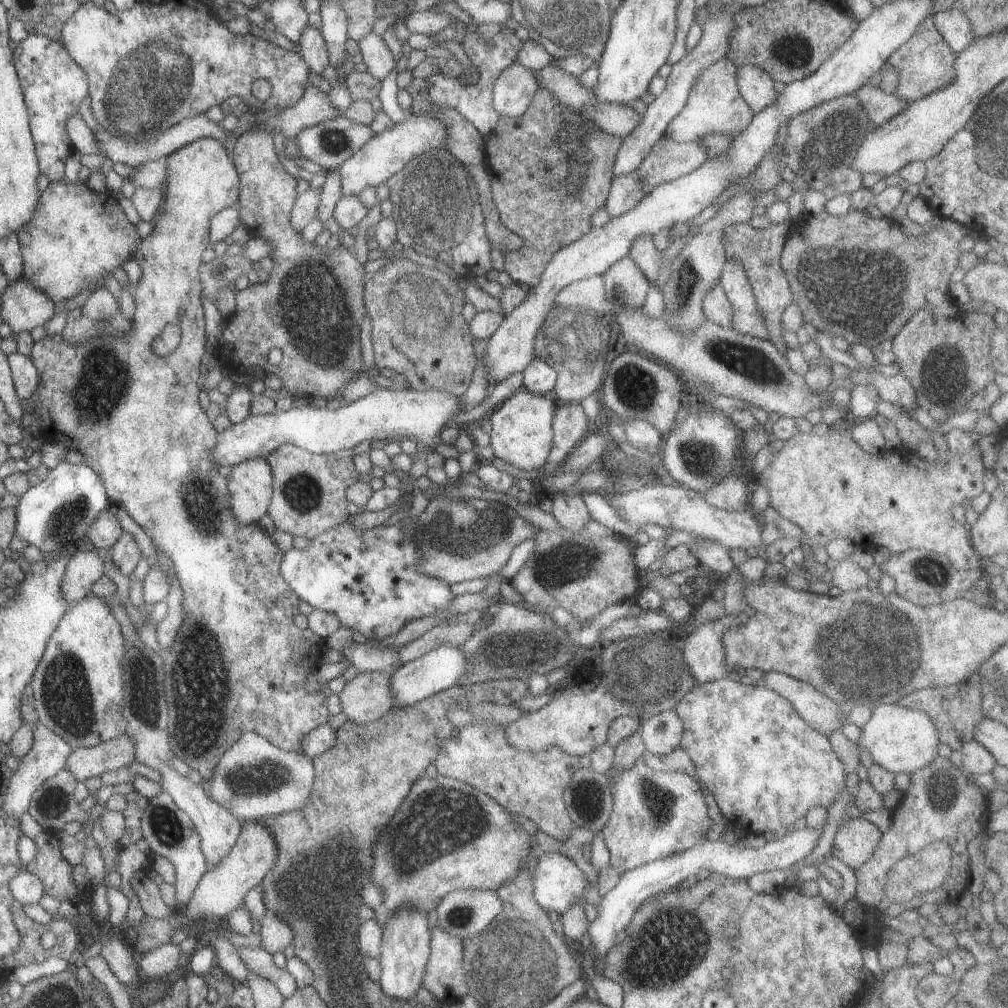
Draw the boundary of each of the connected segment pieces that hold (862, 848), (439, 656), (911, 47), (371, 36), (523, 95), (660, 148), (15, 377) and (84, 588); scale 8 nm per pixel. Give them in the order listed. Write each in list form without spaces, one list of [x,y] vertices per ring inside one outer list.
[[[851,817],[839,823],[828,856],[835,856],[848,868],[855,870],[871,858],[881,833],[877,826],[862,817]]]
[[[441,644],[419,658],[407,661],[389,675],[389,694],[392,706],[406,707],[415,704],[436,692],[457,685],[467,670],[465,652],[453,644]]]
[[[927,16],[913,32],[911,38],[898,46],[884,61],[897,74],[897,84],[891,94],[897,96],[899,100],[912,103],[939,90],[939,88],[943,88],[943,86],[947,86],[953,80],[952,66],[955,57],[949,46],[945,44],[945,40],[937,32],[932,17]]]
[[[372,32],[363,35],[357,41],[362,62],[365,64],[366,71],[379,81],[382,81],[387,74],[393,70],[396,64],[393,55],[387,44],[380,36]]]
[[[515,60],[504,68],[493,82],[493,110],[498,116],[517,117],[529,106],[537,90],[537,79],[533,71]]]
[[[662,136],[641,160],[634,170],[641,184],[643,194],[647,194],[659,184],[675,180],[705,162],[705,148],[695,141],[678,143]]]
[[[17,351],[8,354],[7,362],[17,400],[27,400],[39,382],[39,374],[28,356]]]
[[[95,550],[87,552],[72,551],[64,568],[63,578],[59,582],[59,592],[63,600],[70,603],[81,600],[103,574],[103,563]]]

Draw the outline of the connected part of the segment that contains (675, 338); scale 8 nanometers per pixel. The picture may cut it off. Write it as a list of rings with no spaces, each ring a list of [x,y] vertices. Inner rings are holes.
[[[621,310],[615,320],[627,344],[635,346],[642,354],[651,354],[664,362],[683,381],[699,384],[703,388],[698,395],[699,403],[712,401],[716,396],[731,396],[742,403],[756,406],[765,412],[775,412],[779,417],[804,418],[810,410],[821,410],[825,394],[813,394],[802,375],[791,372],[784,354],[767,340],[739,334],[731,328],[703,320],[694,331],[680,331],[667,326],[661,318],[651,318],[635,310]],[[665,330],[667,334],[661,334]]]

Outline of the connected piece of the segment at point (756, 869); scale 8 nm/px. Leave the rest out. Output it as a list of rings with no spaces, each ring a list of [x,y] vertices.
[[[803,827],[799,830],[787,830],[772,841],[766,843],[760,848],[751,848],[742,843],[729,845],[723,841],[710,841],[705,839],[703,844],[691,846],[683,852],[677,852],[671,856],[636,866],[633,870],[623,872],[618,876],[617,884],[608,890],[603,896],[600,896],[599,905],[596,906],[596,916],[594,920],[588,923],[587,934],[593,945],[592,960],[605,956],[611,947],[618,941],[629,920],[633,916],[635,909],[649,897],[673,888],[685,878],[693,877],[699,870],[707,869],[710,873],[719,873],[724,877],[734,879],[748,879],[753,874],[771,871],[775,869],[791,868],[798,864],[807,854],[813,850],[817,840],[821,835],[822,828]]]

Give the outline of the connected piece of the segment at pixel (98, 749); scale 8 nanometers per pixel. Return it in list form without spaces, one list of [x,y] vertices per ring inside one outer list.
[[[124,734],[92,747],[74,748],[62,770],[67,770],[77,782],[100,776],[104,772],[126,767],[135,762],[133,742]]]

